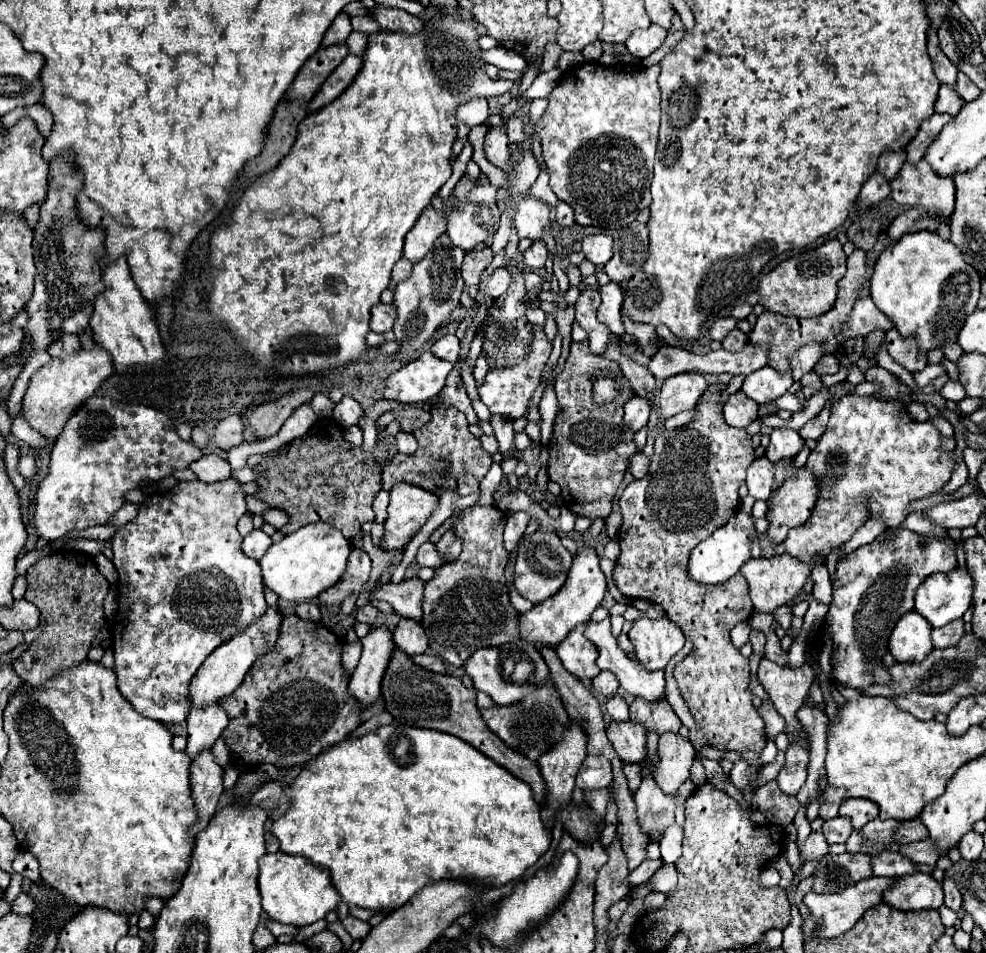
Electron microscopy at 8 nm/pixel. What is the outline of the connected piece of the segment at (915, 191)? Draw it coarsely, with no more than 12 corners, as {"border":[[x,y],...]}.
{"border":[[927,160],[905,162],[891,180],[891,198],[949,218],[955,208],[951,176]]}

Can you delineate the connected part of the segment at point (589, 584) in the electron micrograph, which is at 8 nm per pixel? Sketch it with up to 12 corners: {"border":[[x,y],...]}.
{"border":[[585,546],[567,582],[519,618],[521,638],[557,646],[607,592],[599,556]]}

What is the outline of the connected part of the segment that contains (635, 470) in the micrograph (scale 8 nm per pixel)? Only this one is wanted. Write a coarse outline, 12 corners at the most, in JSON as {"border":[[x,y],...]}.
{"border":[[635,452],[629,460],[633,478],[643,478],[649,458]]}

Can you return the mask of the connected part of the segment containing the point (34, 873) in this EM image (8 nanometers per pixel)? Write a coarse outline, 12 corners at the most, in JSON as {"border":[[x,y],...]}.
{"border":[[19,852],[13,870],[39,880],[39,862],[31,852]]}

